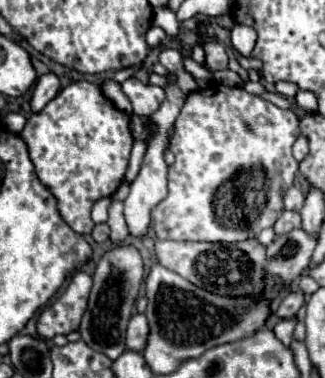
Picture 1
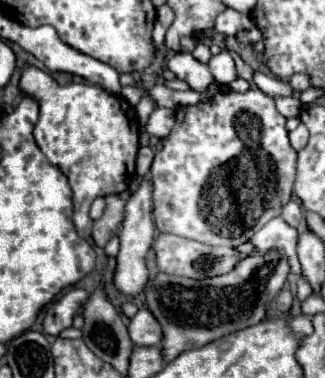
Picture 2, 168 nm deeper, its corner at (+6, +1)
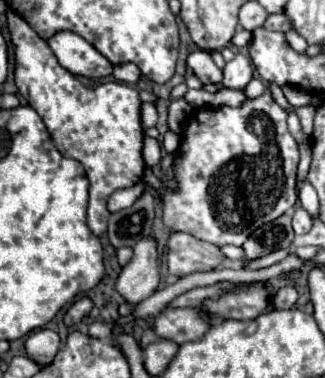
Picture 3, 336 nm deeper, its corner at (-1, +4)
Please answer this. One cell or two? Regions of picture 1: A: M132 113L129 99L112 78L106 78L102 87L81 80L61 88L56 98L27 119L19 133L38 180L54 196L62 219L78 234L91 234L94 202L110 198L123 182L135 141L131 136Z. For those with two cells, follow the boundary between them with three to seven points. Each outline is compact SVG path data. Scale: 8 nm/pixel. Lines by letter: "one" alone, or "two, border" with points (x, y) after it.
A: two, border (102, 87), (102, 92), (118, 108), (128, 114)

